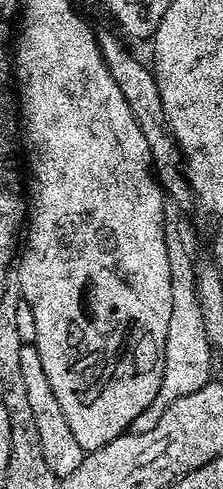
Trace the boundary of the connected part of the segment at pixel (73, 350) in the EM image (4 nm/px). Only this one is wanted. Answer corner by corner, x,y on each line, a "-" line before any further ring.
52,35
40,39
46,41
36,41
34,49
24,49
24,55
30,55
24,57
30,71
24,71
24,88
20,90
40,93
18,97
18,107
32,107
32,123
22,123
22,147
23,150
24,147
28,150
28,171
32,174
32,199
30,195
31,214
26,219
28,244
25,247
23,244
22,254
19,256
20,294
34,311
37,330
34,346
42,361
42,369
46,369
46,381
50,381
52,395
58,397
58,405
62,405
62,413
66,413
66,421
74,433
74,439
87,453
97,451
102,445
125,434
133,426
131,423
144,410
148,411
152,407
162,383
163,355
171,309
170,265
166,261
162,217
162,205
166,196
152,169
150,145
146,145
142,129
138,129
138,121
134,121
134,113
130,113
130,105
126,105
122,89
114,85
114,77
110,77
110,69
106,69
106,61
94,35

